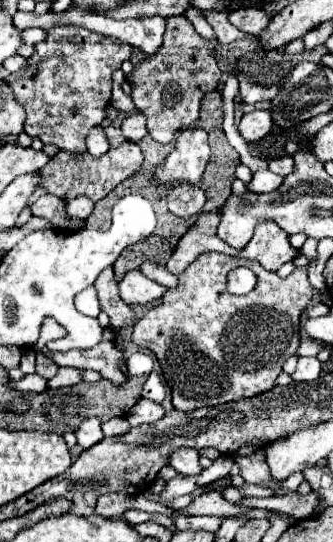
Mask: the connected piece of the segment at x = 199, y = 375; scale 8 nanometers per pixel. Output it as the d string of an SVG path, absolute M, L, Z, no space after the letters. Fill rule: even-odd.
M203 253L179 277L179 287L169 289L161 303L135 323L133 341L157 355L171 387L173 407L179 411L251 399L273 389L285 359L295 355L299 347L299 315L311 295L307 265L281 279L249 259ZM235 267L249 267L257 275L255 289L241 297L225 289L227 273Z

